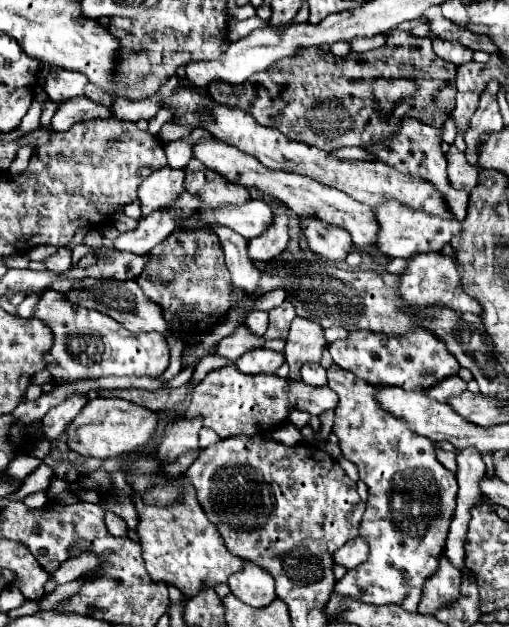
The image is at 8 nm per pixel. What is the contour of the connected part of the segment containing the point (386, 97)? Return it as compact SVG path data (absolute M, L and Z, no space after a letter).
M375 80L373 94L379 102L379 108L389 114L399 100L415 94L415 84L411 80Z

